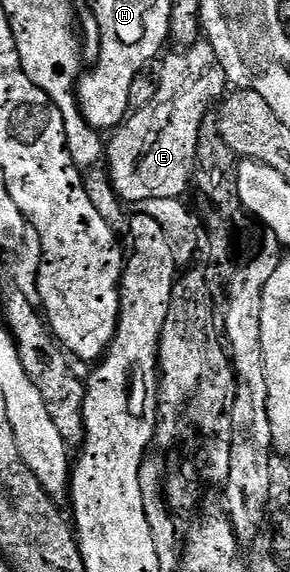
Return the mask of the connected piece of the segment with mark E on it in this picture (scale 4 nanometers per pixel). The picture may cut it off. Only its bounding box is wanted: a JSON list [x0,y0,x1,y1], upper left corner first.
[106,41,230,205]

